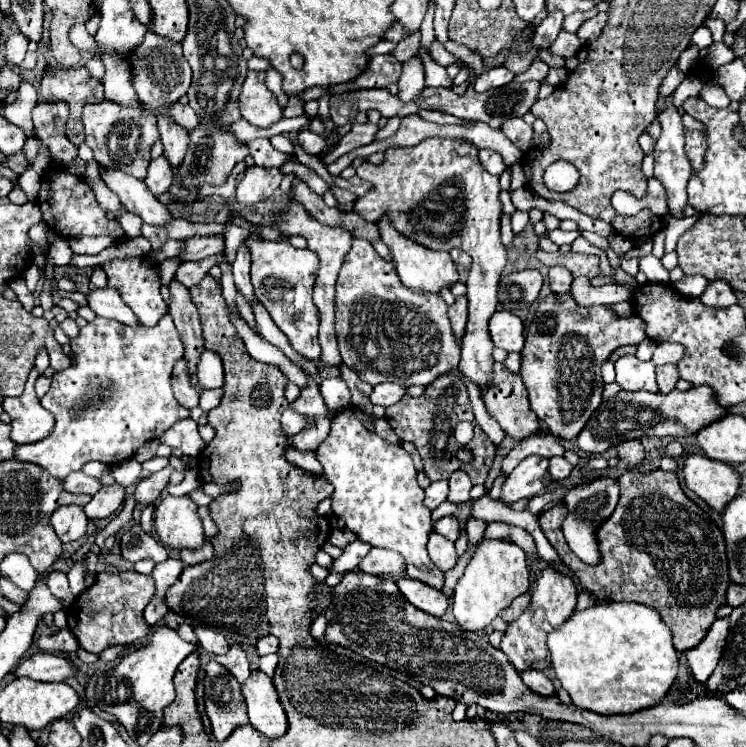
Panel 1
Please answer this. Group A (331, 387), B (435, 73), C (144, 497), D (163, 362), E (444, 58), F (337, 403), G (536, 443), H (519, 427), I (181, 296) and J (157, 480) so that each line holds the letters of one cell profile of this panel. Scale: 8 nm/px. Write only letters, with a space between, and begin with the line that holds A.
A F
B
C J
D
E
G
H
I

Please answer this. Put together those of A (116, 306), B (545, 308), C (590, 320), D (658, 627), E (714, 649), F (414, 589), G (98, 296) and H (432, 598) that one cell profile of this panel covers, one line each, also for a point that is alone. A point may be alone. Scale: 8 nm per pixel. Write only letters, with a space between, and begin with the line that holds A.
A G
B C
D
E
F H

